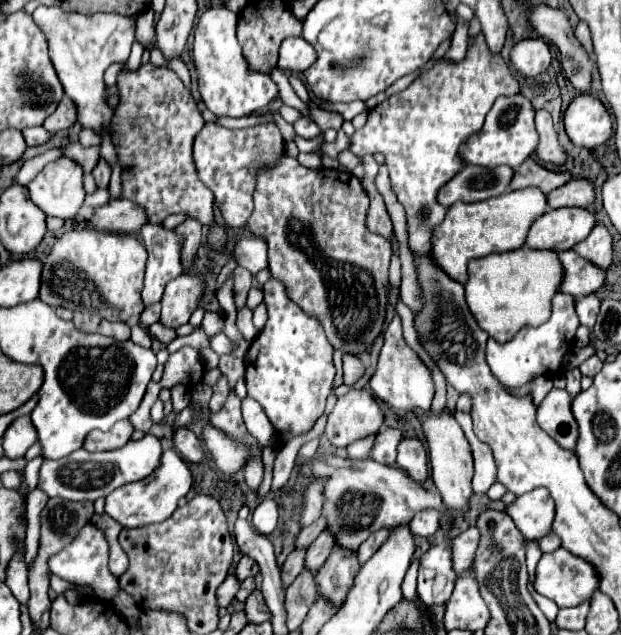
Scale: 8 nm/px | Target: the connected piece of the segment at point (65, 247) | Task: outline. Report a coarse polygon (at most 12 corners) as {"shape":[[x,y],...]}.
{"shape":[[65,232],[39,298],[127,322],[145,246],[131,234]]}

